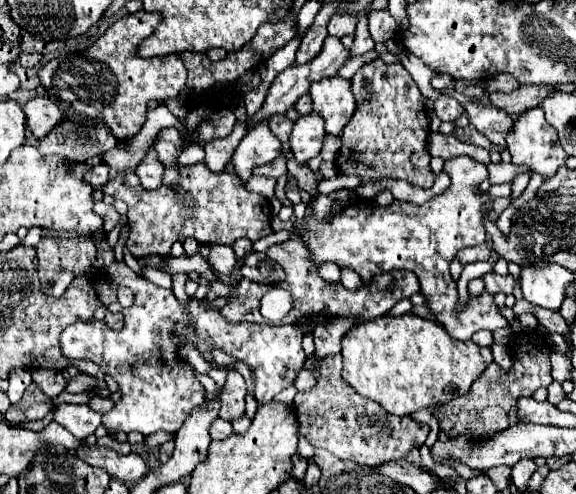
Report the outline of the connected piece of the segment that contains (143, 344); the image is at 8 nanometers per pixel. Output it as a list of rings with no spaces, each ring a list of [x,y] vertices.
[[[114,261],[108,267],[108,275],[112,277],[114,283],[124,283],[126,287],[130,287],[136,295],[136,301],[132,307],[124,309],[124,329],[122,331],[112,331],[104,321],[86,321],[86,323],[76,323],[70,325],[68,329],[64,329],[62,337],[60,337],[60,345],[62,345],[62,353],[66,357],[74,357],[74,359],[90,359],[94,361],[106,375],[112,375],[118,385],[120,385],[120,393],[122,399],[118,401],[118,405],[110,411],[104,413],[104,427],[108,431],[140,431],[144,435],[156,433],[156,431],[178,431],[182,421],[188,417],[190,409],[194,409],[196,405],[204,403],[204,387],[198,383],[198,379],[194,379],[194,371],[192,367],[182,361],[176,359],[176,349],[178,343],[182,343],[184,339],[194,343],[200,353],[206,353],[210,347],[218,347],[222,351],[226,351],[228,355],[248,363],[248,367],[254,369],[256,373],[256,399],[258,403],[268,403],[272,401],[272,397],[276,393],[280,393],[282,389],[290,387],[300,371],[300,365],[304,363],[304,349],[302,349],[302,331],[298,325],[256,325],[256,323],[230,323],[228,319],[224,319],[216,309],[210,309],[206,305],[200,305],[200,301],[190,299],[190,305],[184,307],[176,301],[172,289],[162,289],[146,279],[140,279],[124,261]]]

